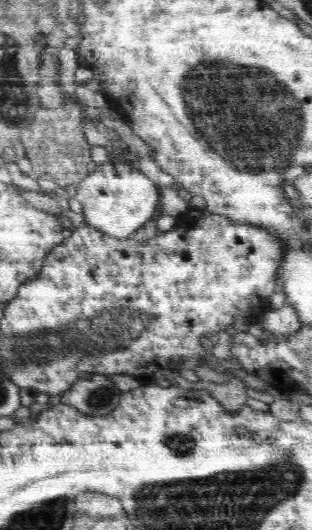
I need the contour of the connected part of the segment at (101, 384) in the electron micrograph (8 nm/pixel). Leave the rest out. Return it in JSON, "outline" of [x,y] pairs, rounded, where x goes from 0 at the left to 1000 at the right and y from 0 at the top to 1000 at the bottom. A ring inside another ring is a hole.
{"outline":[[[301,706],[288,717],[253,715],[228,736],[192,745],[196,760],[228,764],[279,785],[349,783],[375,770],[391,740],[343,709]]]}

